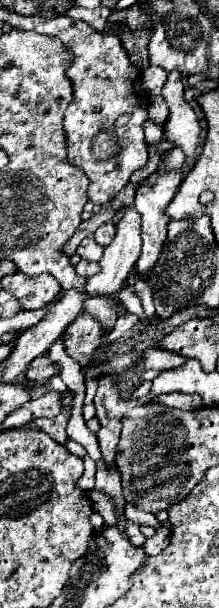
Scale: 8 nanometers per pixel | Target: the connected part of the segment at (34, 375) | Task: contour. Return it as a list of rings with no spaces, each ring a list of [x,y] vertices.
[[[47,352],[45,354],[41,354],[41,356],[37,356],[37,360],[33,360],[31,364],[29,364],[29,370],[27,370],[27,378],[29,380],[49,380],[51,376],[57,376],[59,372],[57,372],[57,368],[49,362],[49,358],[47,358]]]

